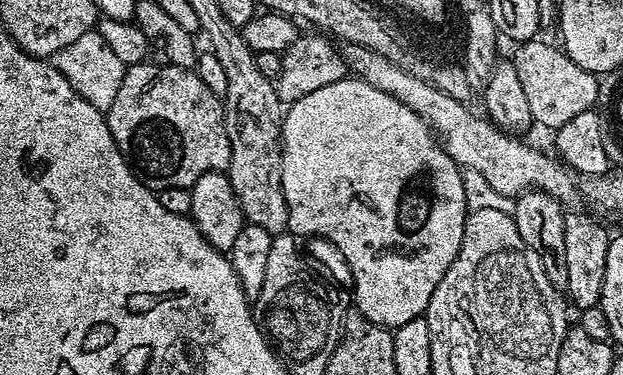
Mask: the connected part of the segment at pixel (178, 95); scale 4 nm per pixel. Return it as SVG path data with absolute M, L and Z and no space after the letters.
M169 63L150 64L125 66L120 89L109 109L105 110L106 122L112 131L112 139L116 139L116 147L149 189L157 191L168 187L184 187L191 190L200 175L229 170L230 140L226 130L224 101L221 96L210 91L194 71Z

